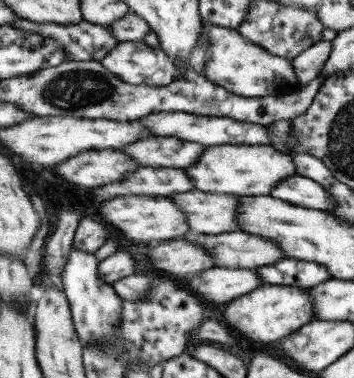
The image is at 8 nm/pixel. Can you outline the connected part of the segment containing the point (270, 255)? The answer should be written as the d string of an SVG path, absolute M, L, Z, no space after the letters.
M192 230L186 234L186 240L204 246L214 257L216 266L220 268L258 268L264 264L276 265L286 260L286 253L274 241L252 236L246 232L230 232L230 234L194 234Z

